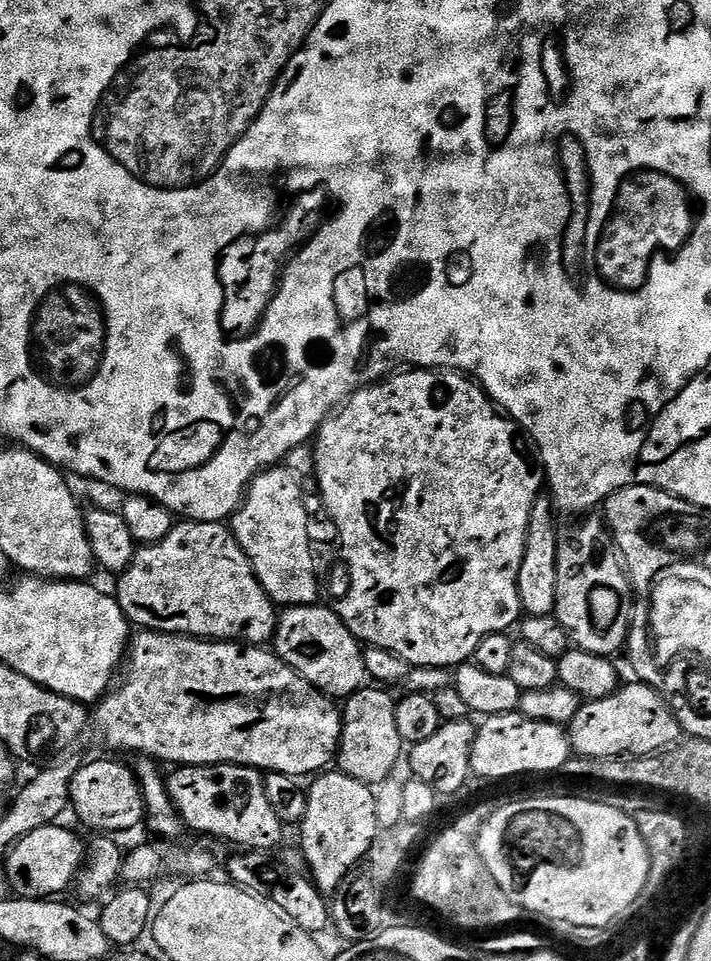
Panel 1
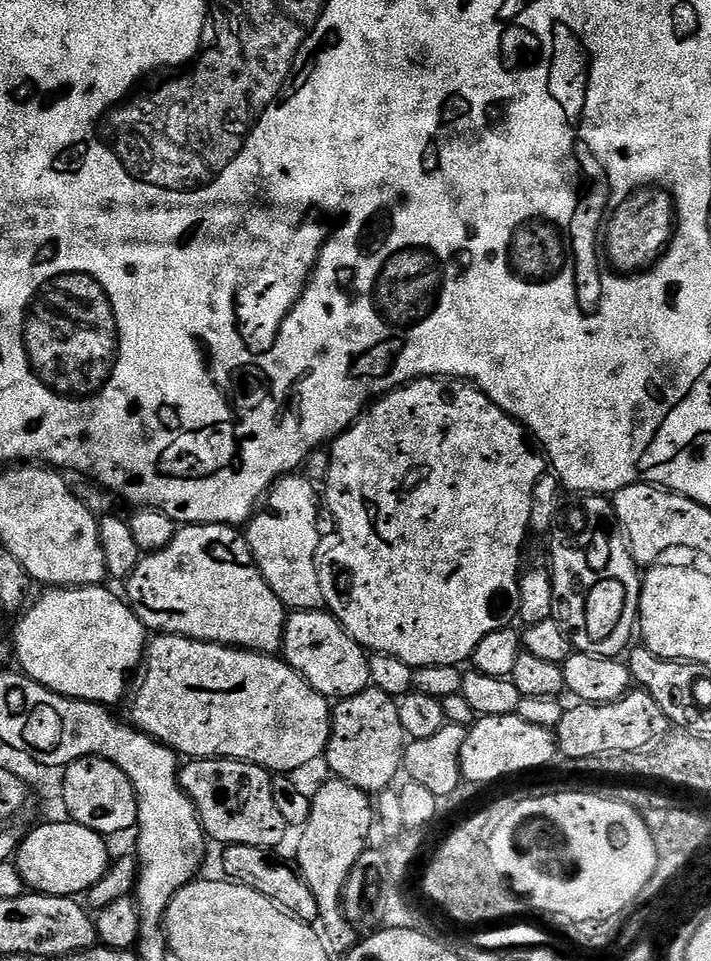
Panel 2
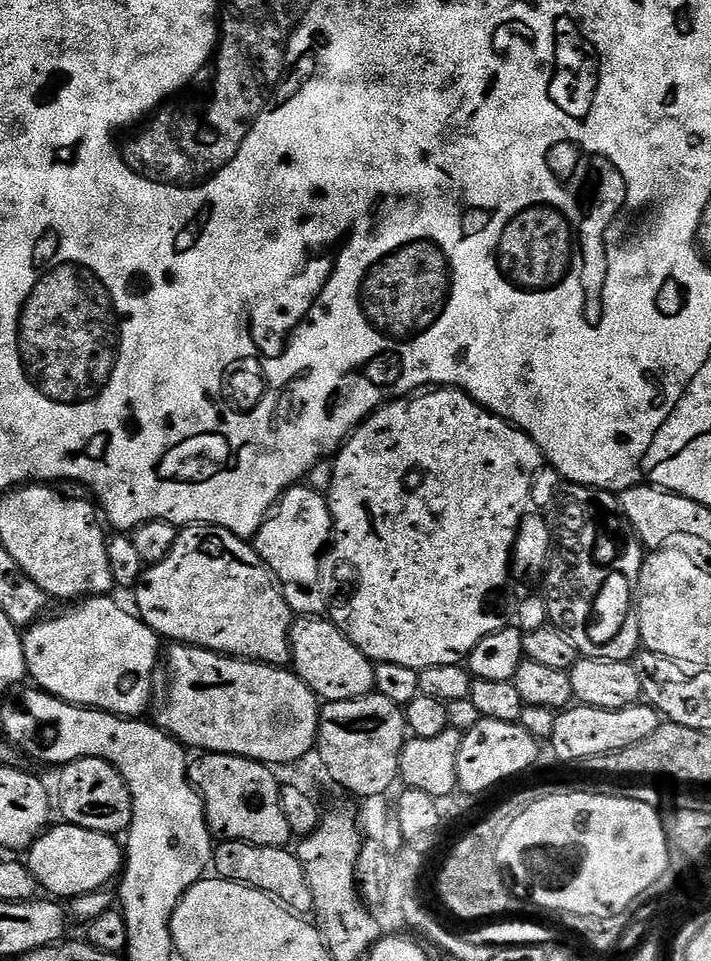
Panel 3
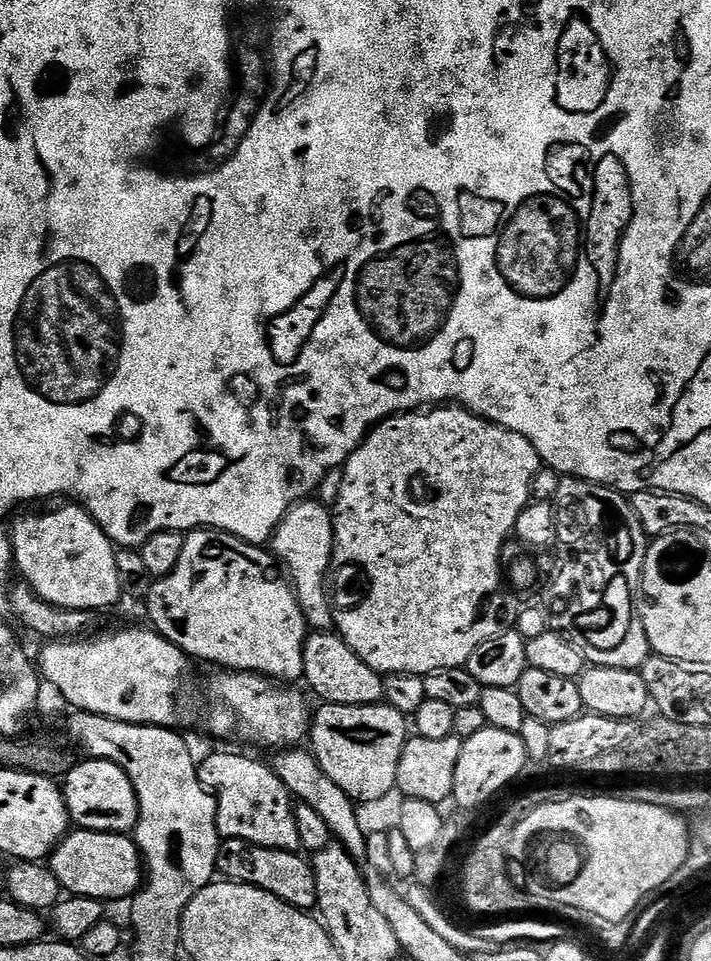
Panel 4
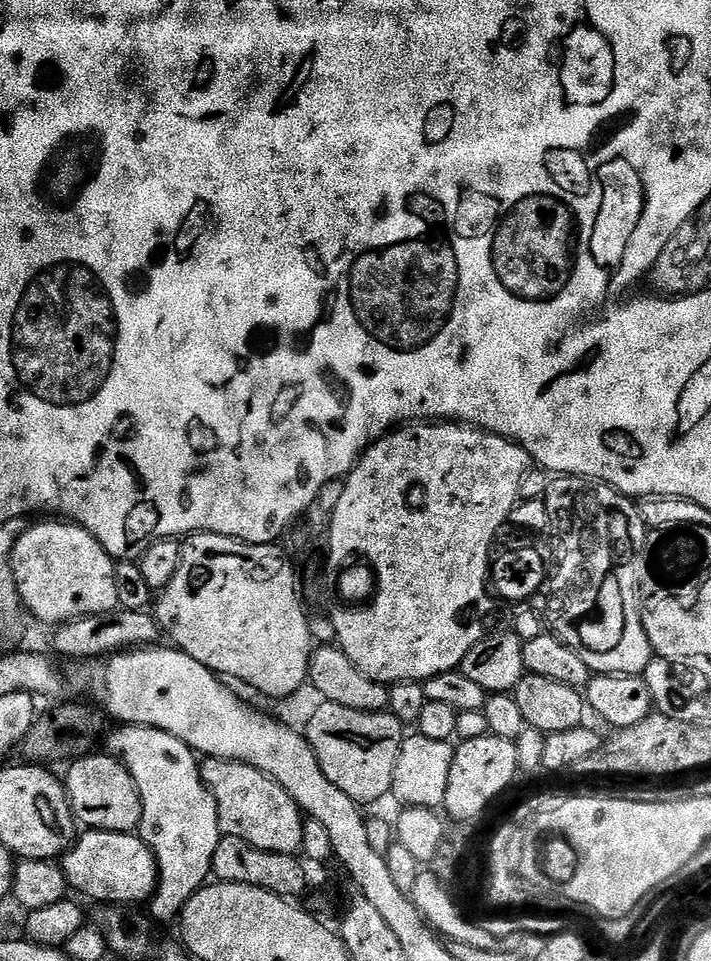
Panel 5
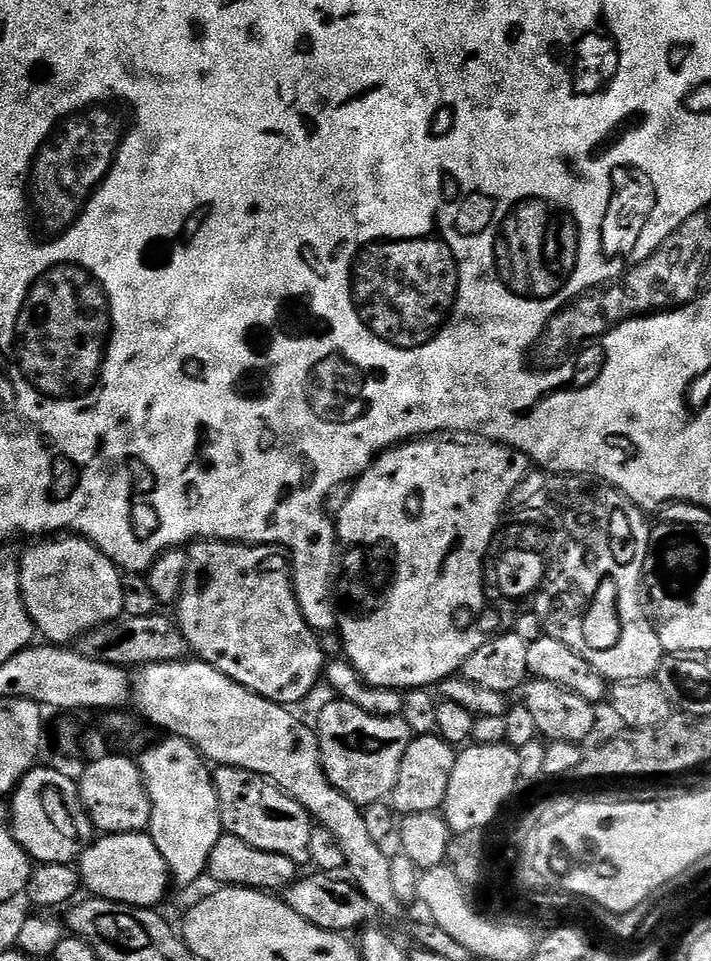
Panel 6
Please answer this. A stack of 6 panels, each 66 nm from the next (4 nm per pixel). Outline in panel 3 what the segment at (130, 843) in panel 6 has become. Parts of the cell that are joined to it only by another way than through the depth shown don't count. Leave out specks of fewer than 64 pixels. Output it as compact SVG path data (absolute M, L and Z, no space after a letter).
M60 822L60 825L49 827L44 831L31 848L26 852L26 863L28 869L34 874L37 885L41 889L44 888L49 897L52 898L71 898L81 896L82 894L90 894L98 892L109 887L108 883L115 881L121 875L122 869L126 863L125 853L122 851L120 844L115 835L107 832L99 832L98 830L86 830L82 826L74 826L67 822Z

